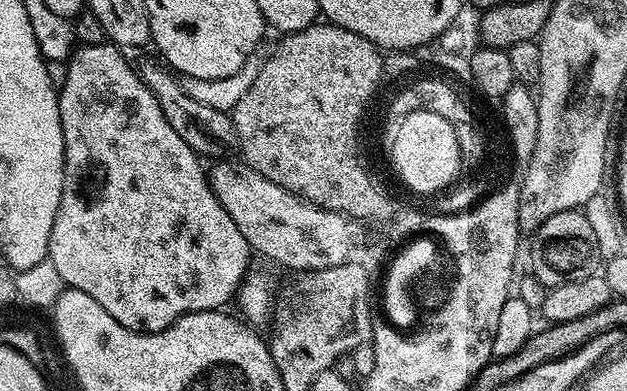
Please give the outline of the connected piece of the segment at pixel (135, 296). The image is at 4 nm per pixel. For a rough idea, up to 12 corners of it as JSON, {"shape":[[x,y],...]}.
{"shape":[[118,46],[57,94],[47,260],[158,333],[251,250]]}

